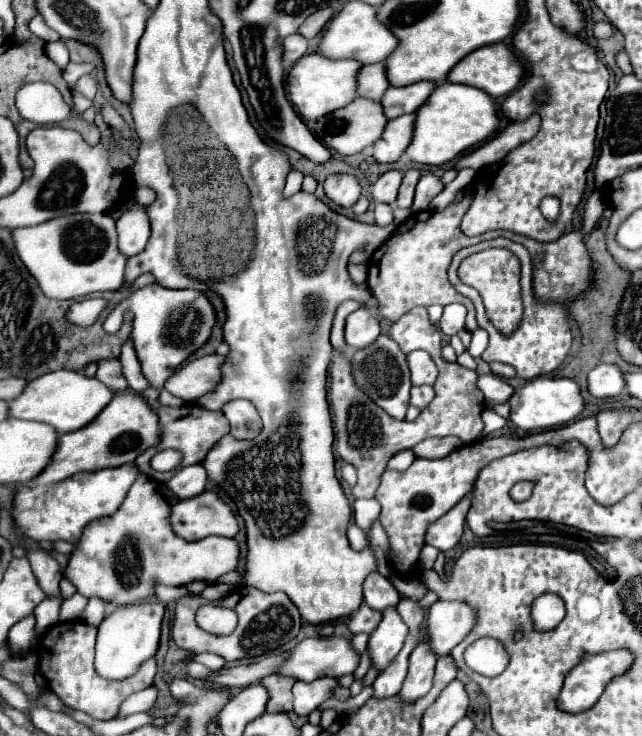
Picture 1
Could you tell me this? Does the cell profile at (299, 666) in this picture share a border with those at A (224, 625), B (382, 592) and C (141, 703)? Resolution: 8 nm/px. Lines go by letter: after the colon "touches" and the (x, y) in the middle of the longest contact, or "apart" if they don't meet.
A: apart
B: apart
C: apart

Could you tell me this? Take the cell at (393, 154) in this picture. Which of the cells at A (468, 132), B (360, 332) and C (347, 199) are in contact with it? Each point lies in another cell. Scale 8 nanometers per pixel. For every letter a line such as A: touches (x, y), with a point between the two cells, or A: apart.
A: touches (411, 135)
B: apart
C: apart

